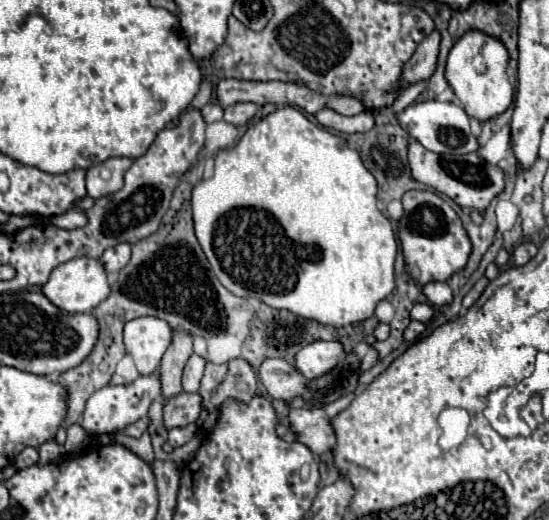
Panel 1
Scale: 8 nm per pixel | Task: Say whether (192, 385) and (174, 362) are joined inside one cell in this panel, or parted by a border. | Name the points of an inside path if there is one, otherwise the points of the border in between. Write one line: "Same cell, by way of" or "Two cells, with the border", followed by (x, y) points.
Two cells, with the border (183, 390), (181, 380), (184, 365), (186, 365), (186, 361), (188, 361), (190, 355), (192, 355), (193, 352)

